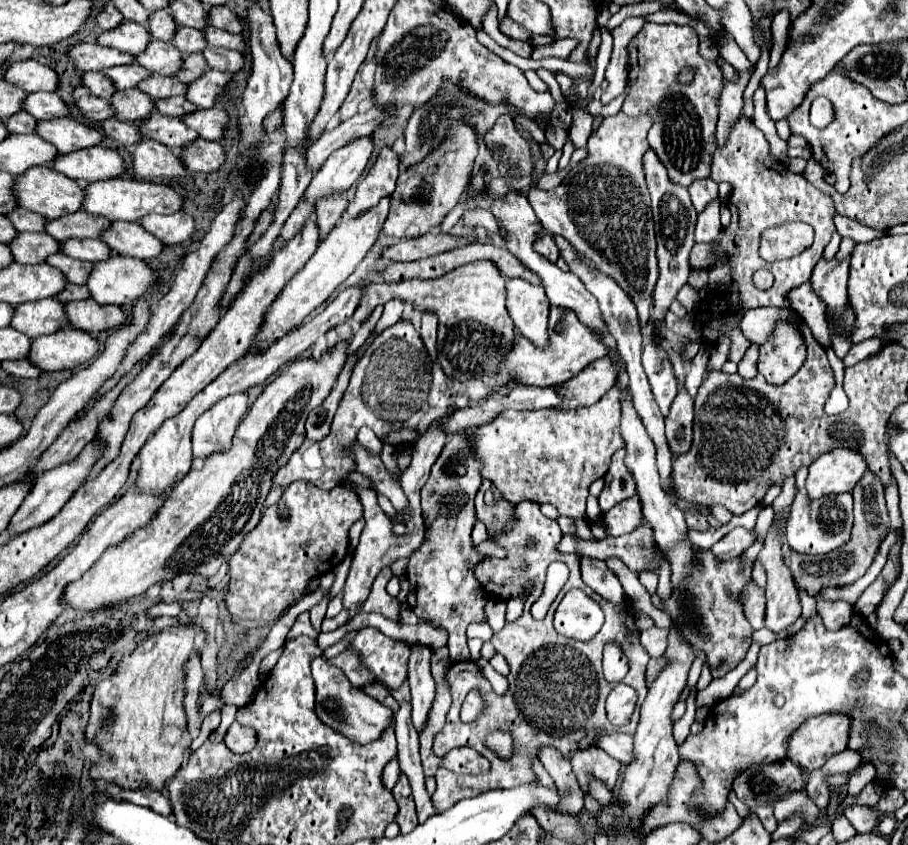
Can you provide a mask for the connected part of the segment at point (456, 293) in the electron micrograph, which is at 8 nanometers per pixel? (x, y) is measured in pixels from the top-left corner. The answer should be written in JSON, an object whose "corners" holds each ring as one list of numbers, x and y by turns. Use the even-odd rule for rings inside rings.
{"corners":[[473,261,469,265,461,265,443,277,437,279,413,279,413,281,401,281,397,285,389,283,377,283,371,281,365,285,361,293,359,307,353,315,355,321,365,321,367,315,377,307,385,305,393,297,401,297,405,303,413,305,417,311,433,311,439,315,439,335,437,335,437,349,439,349,439,363,445,371,447,377,457,379,457,381,467,381,467,379,491,379,499,373,499,365,505,361,509,355,509,349,513,349,515,343,515,327,511,327,511,317,507,313,505,301,507,301,507,279,499,271,499,267,493,261]]}

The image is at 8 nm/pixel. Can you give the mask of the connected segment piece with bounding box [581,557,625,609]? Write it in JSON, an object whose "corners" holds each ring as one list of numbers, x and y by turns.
{"corners":[[583,557,583,561,581,561,581,575,583,575,583,581,595,593,599,593,605,601,609,601,617,609,621,609,621,605,625,601,625,591,621,587,619,577,605,565,605,561,585,559]]}

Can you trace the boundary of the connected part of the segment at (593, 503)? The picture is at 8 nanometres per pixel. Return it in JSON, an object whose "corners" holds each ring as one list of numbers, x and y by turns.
{"corners":[[591,495,587,497,587,517,591,521,599,521,603,517,603,511,601,511,601,507,597,503,597,497,591,497]]}

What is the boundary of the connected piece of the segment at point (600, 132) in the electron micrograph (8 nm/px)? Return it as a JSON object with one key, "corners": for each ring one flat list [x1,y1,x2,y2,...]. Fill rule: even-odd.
{"corners":[[617,113,613,117,605,117,599,129,589,137,587,151,589,155,577,163,577,177,565,177,561,187,551,191,541,191,531,187,527,191,527,199,547,233,555,233,565,237,579,255,589,257,595,267,611,275,635,301,641,327,649,321,649,307,653,301,653,287,657,281,657,259,655,259,655,231,653,231,653,215,651,215,651,199,645,185,645,175,641,167,643,153,649,149,647,131,649,131,649,117,627,117,625,113]]}

